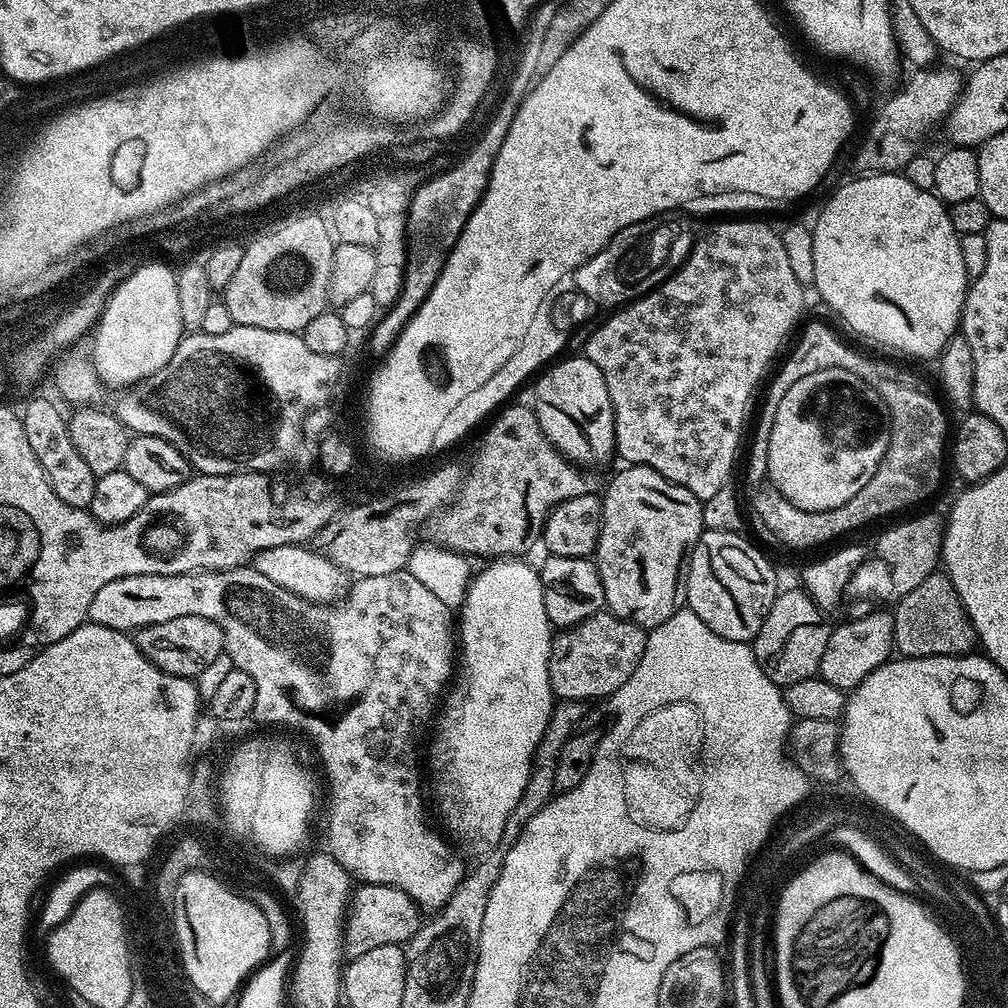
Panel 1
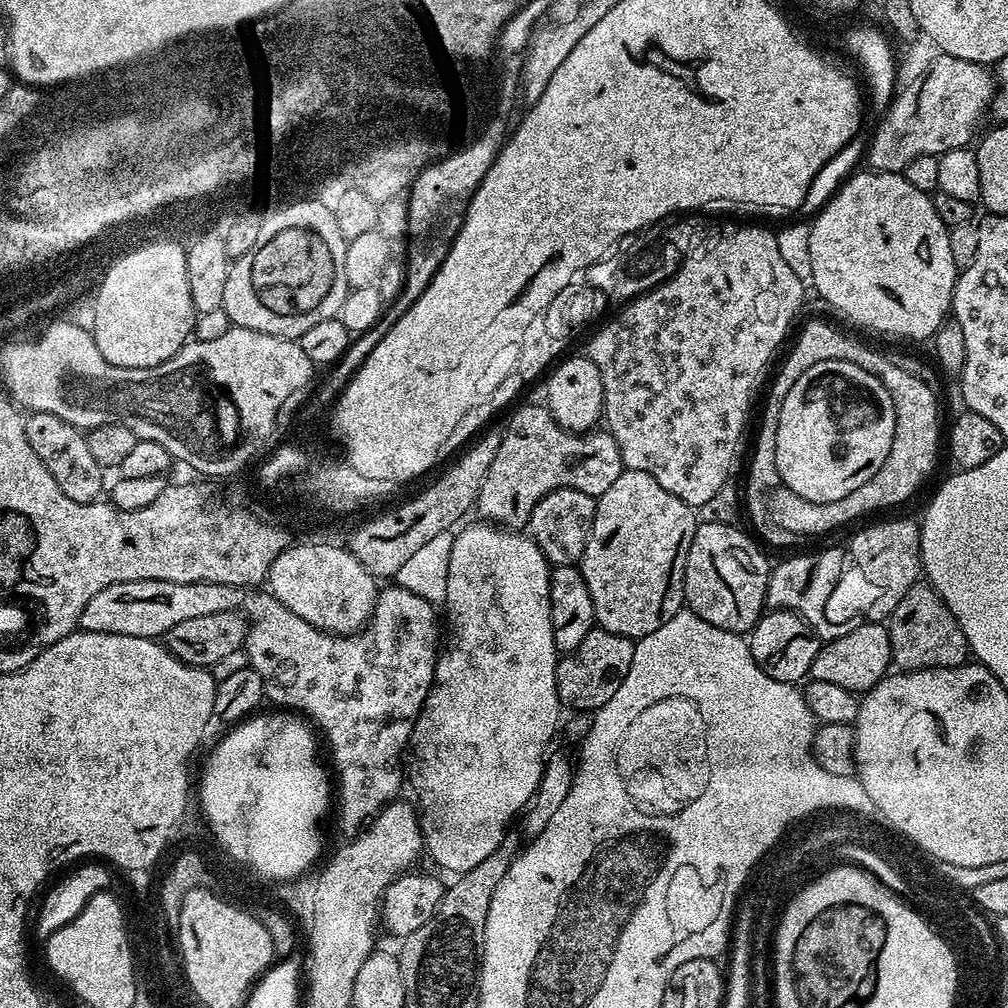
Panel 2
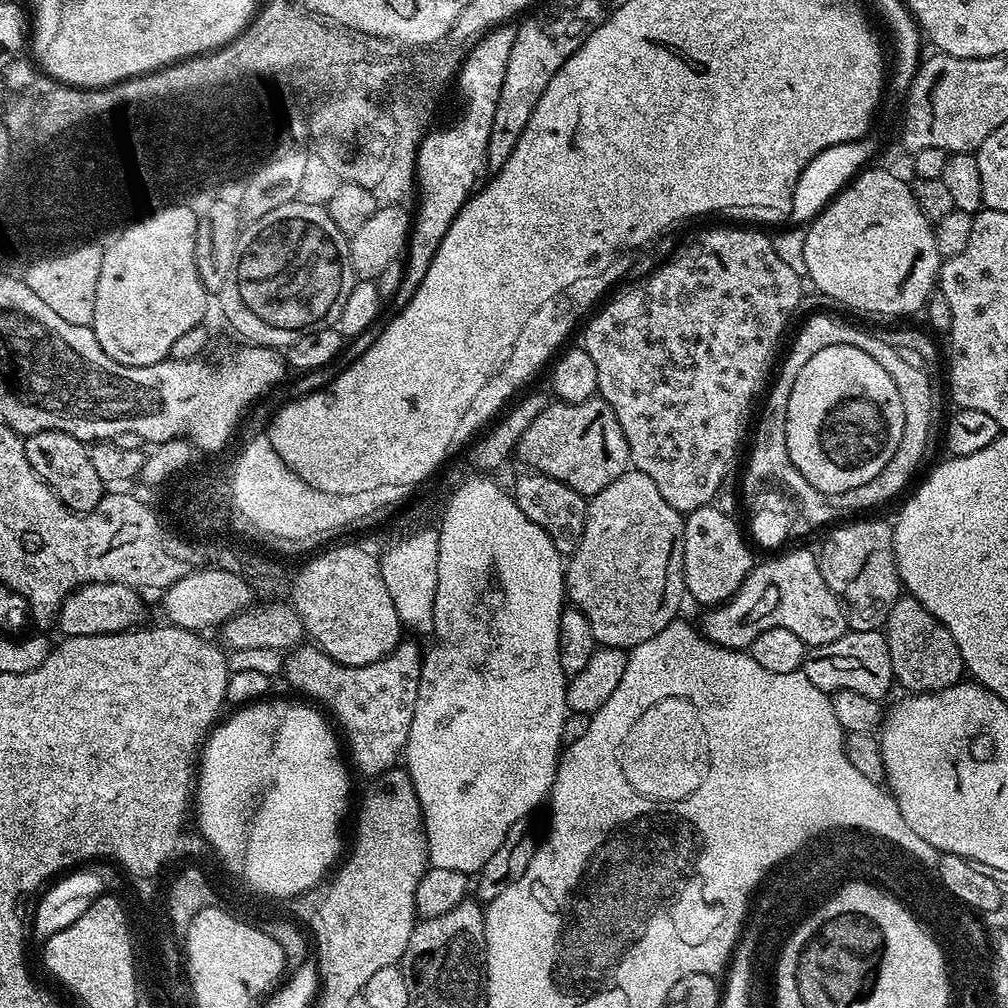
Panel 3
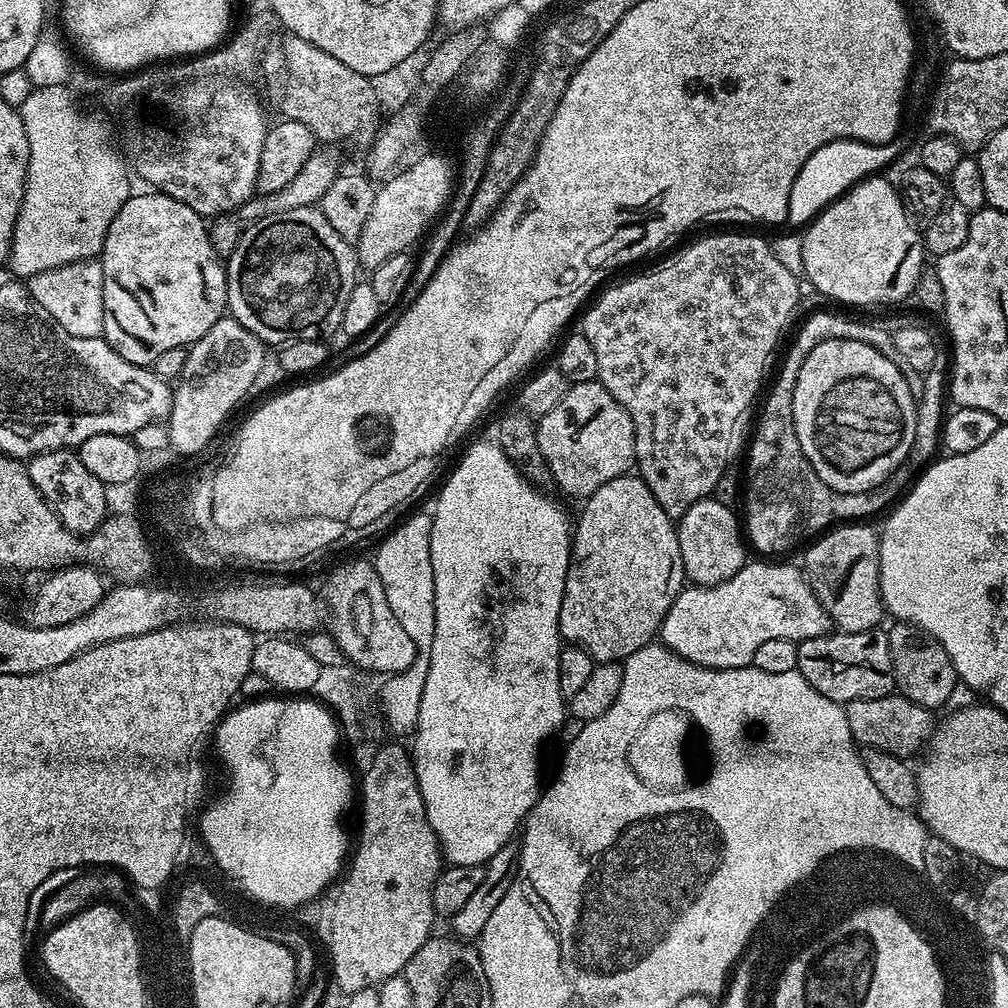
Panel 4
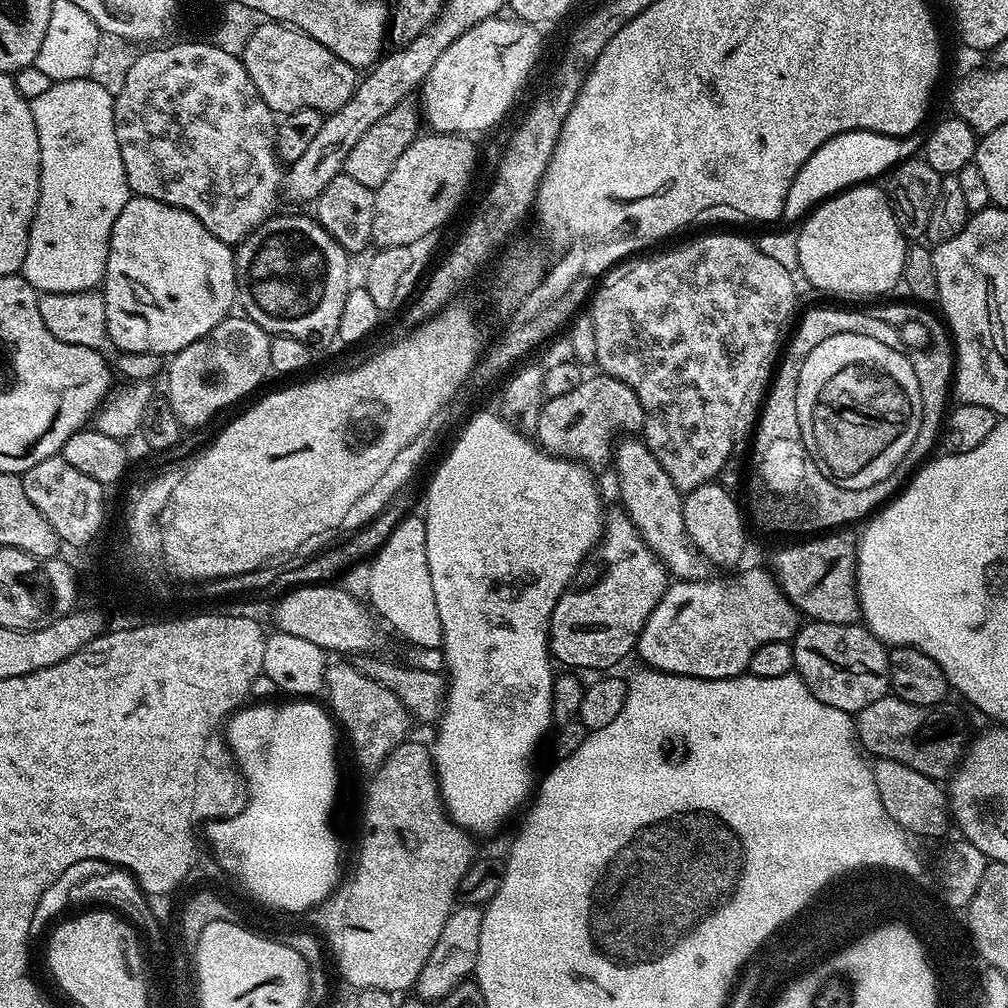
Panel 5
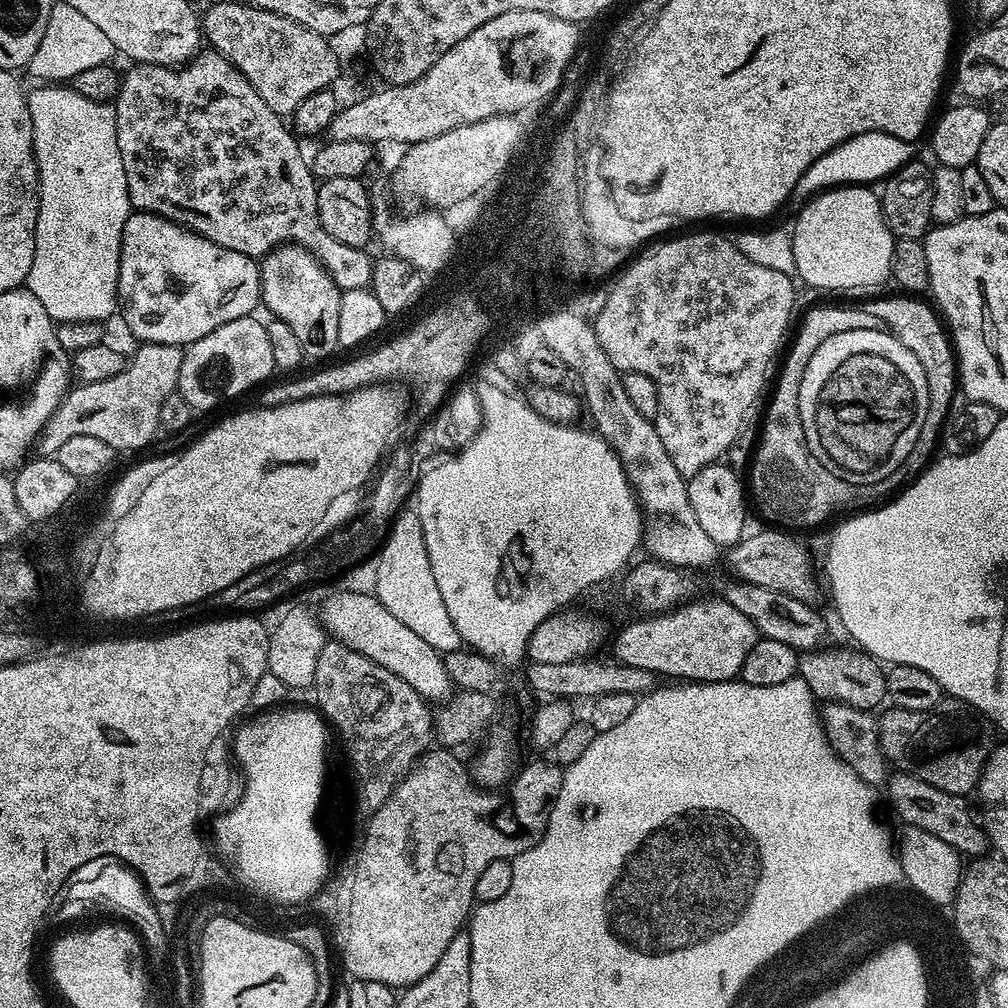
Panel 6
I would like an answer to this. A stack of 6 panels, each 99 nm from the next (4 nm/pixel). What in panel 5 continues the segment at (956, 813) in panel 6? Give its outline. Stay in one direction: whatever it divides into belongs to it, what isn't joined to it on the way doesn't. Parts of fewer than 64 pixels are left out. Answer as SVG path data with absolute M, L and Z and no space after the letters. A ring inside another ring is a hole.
M877 759L875 763L871 769L874 786L878 786L878 798L882 798L886 814L901 832L913 837L940 836L947 830L948 824L950 828L950 797L937 781L926 774L918 774L918 770L910 766L902 766L902 762Z

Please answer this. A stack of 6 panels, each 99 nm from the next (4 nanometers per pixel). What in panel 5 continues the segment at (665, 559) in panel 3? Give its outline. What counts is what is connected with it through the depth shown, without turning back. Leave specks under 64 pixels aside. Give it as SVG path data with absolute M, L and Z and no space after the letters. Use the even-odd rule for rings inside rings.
M617 510L617 512L607 513L604 534L594 549L594 559L583 565L578 580L579 583L569 586L562 594L562 598L558 598L558 606L554 606L554 614L548 623L548 650L551 659L557 665L564 664L560 666L568 670L615 669L612 667L619 660L626 659L630 654L633 655L647 618L654 610L654 606L658 606L664 591L668 589L670 583L668 569L650 550L650 546L646 546L646 542L640 537L639 530L634 526L627 512Z

